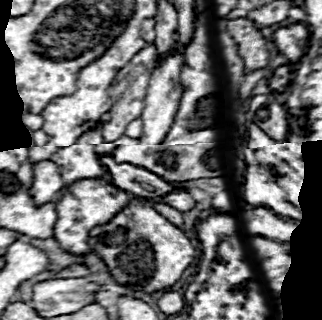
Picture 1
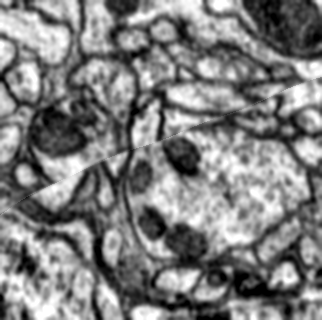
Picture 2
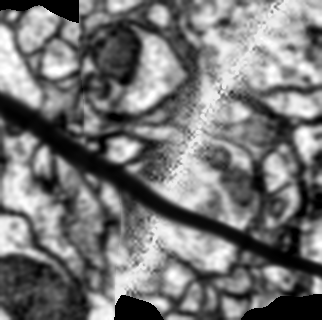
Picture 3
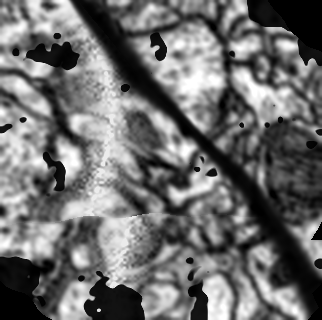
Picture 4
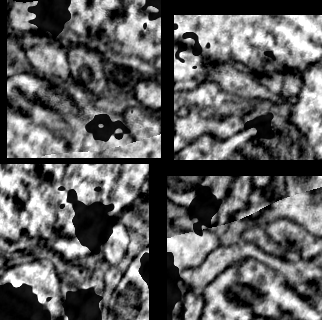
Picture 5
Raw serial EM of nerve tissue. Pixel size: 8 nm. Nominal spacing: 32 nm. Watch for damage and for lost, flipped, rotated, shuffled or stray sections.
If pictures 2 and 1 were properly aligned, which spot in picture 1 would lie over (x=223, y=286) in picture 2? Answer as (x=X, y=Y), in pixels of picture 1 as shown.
(x=272, y=108)

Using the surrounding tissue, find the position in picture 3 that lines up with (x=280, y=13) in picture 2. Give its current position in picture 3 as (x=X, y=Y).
(x=32, y=291)

